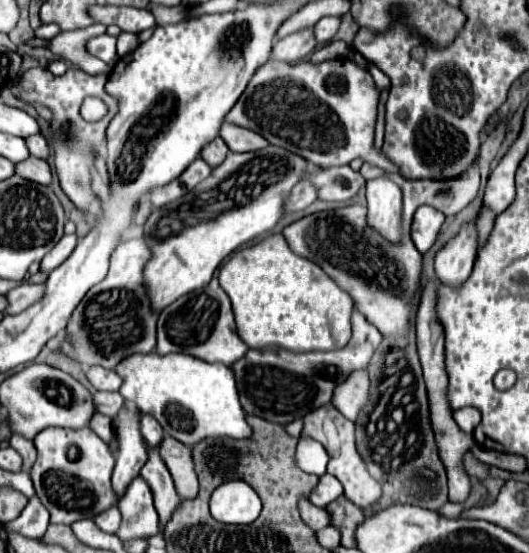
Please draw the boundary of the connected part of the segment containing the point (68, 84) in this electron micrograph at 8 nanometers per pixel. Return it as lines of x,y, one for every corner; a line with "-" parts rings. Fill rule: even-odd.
35,67
35,69
25,71
17,85
23,101
29,101
29,103
37,101
53,111
53,141
57,141
57,145
53,145
53,151
55,151
55,169
59,175
59,183
61,183
61,189
67,193
67,197
85,211
91,211
95,203
95,195
91,189
93,157
95,157
99,143
105,139
105,129
109,121
117,113
117,101
113,101
105,93
105,81
107,81
107,75
105,77
89,75
77,67
69,67
67,73
61,77
51,75
45,67
-
85,97
99,97
109,107
107,115
99,119
97,123
85,121
79,113

